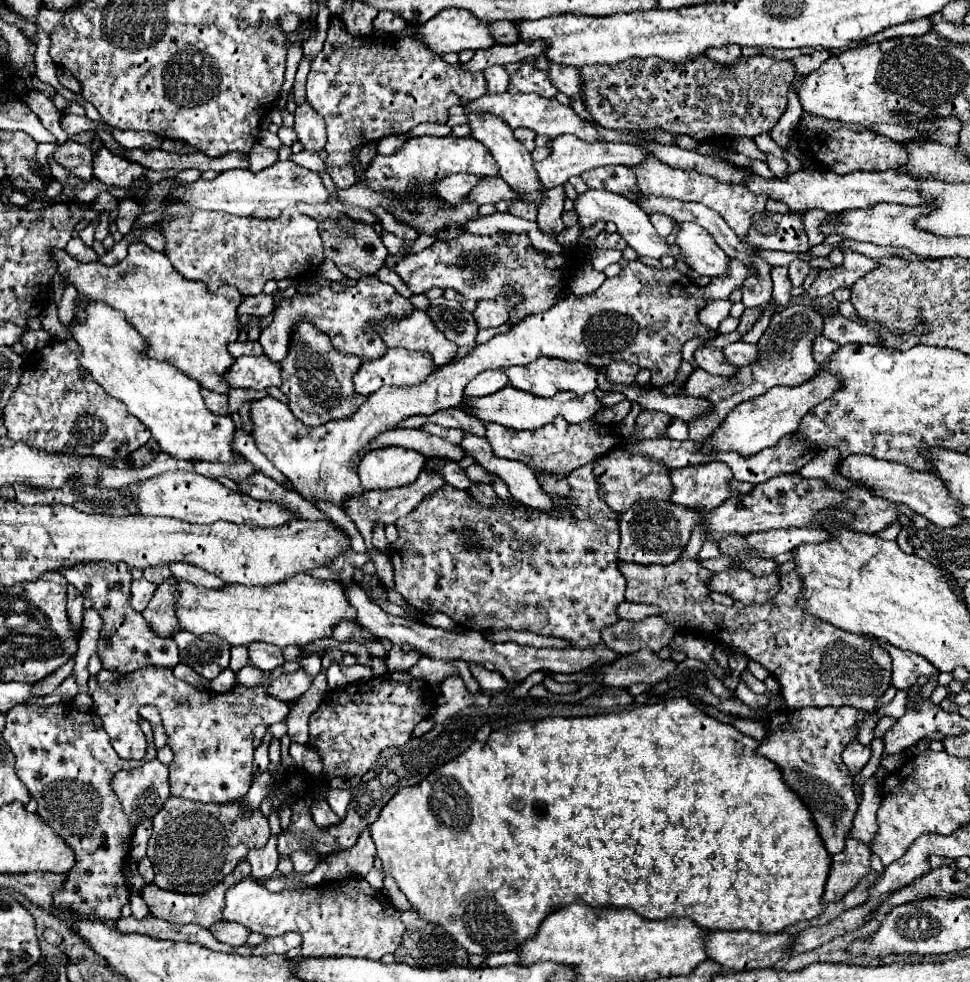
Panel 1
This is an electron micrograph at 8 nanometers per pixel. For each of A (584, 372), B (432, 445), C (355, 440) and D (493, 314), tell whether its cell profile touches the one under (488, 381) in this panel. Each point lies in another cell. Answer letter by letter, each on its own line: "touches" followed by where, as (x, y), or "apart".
A: touches (507, 376)
B: apart
C: touches (478, 374)
D: apart

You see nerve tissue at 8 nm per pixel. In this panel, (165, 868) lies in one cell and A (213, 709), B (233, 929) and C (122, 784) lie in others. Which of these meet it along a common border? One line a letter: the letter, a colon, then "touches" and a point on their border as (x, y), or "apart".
A: touches (204, 802)
B: apart
C: touches (161, 807)

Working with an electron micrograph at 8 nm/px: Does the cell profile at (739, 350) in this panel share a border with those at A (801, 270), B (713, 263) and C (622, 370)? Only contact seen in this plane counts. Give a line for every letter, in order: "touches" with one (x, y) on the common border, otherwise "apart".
A: apart
B: apart
C: apart

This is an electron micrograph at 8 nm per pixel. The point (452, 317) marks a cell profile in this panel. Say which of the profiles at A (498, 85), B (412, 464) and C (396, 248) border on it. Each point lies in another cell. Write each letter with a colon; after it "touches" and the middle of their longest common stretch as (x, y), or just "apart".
A: apart
B: apart
C: apart

